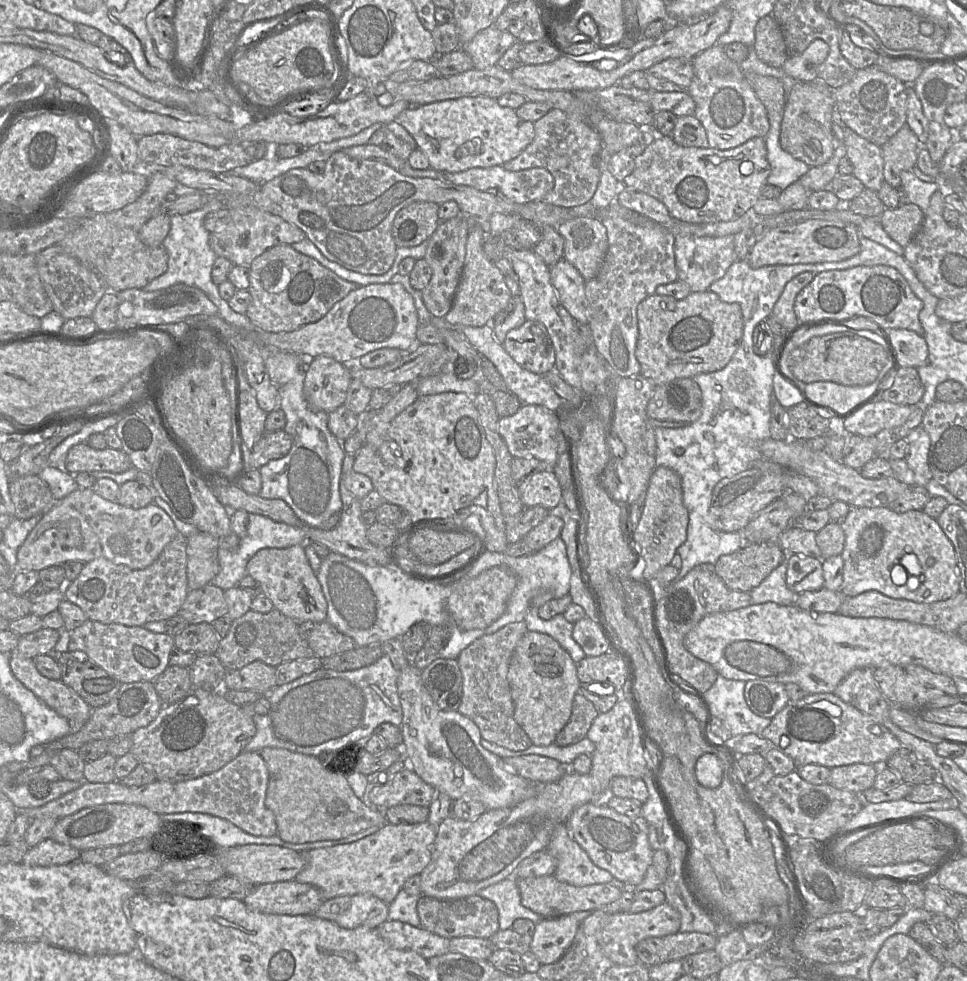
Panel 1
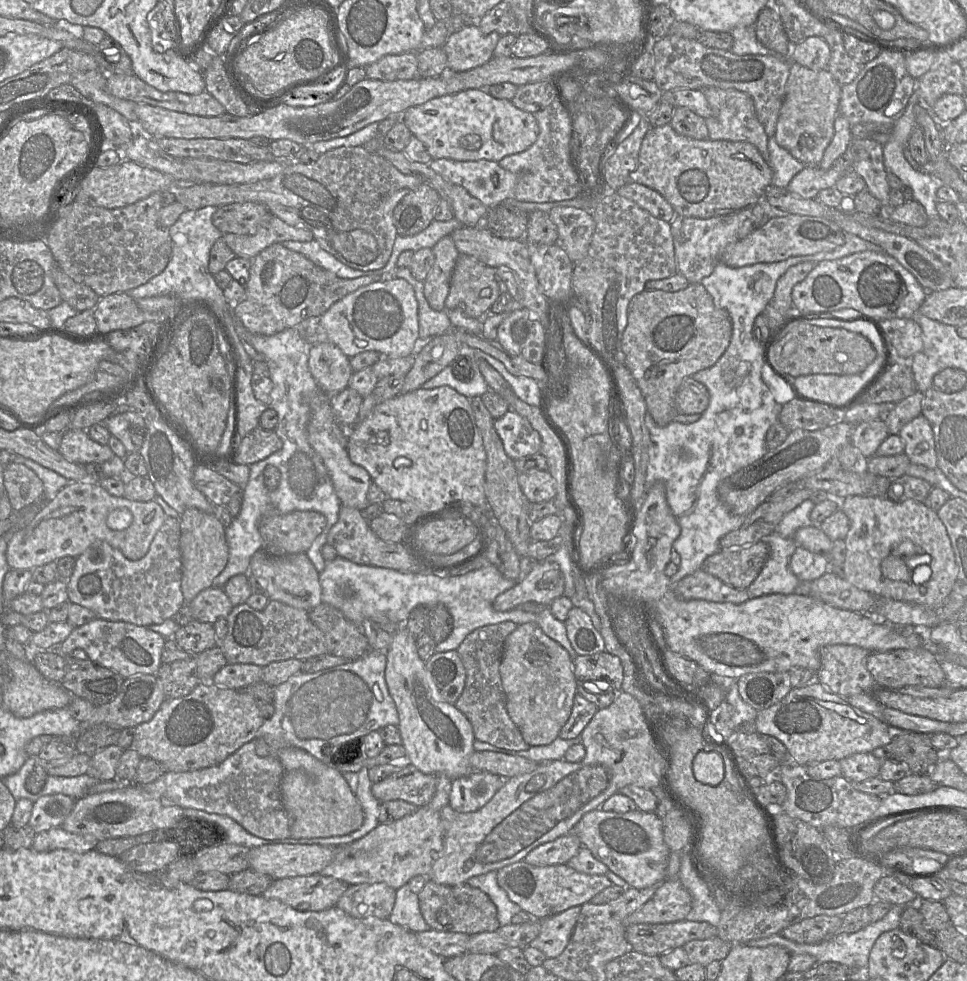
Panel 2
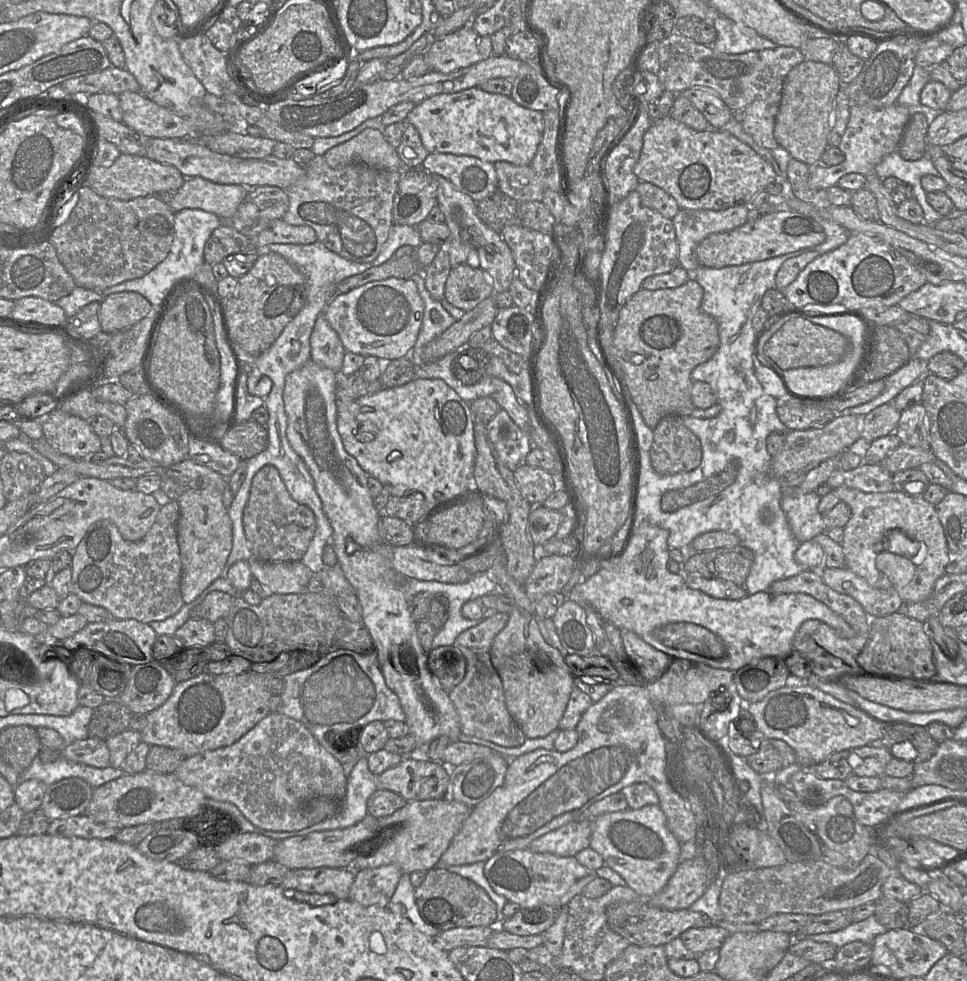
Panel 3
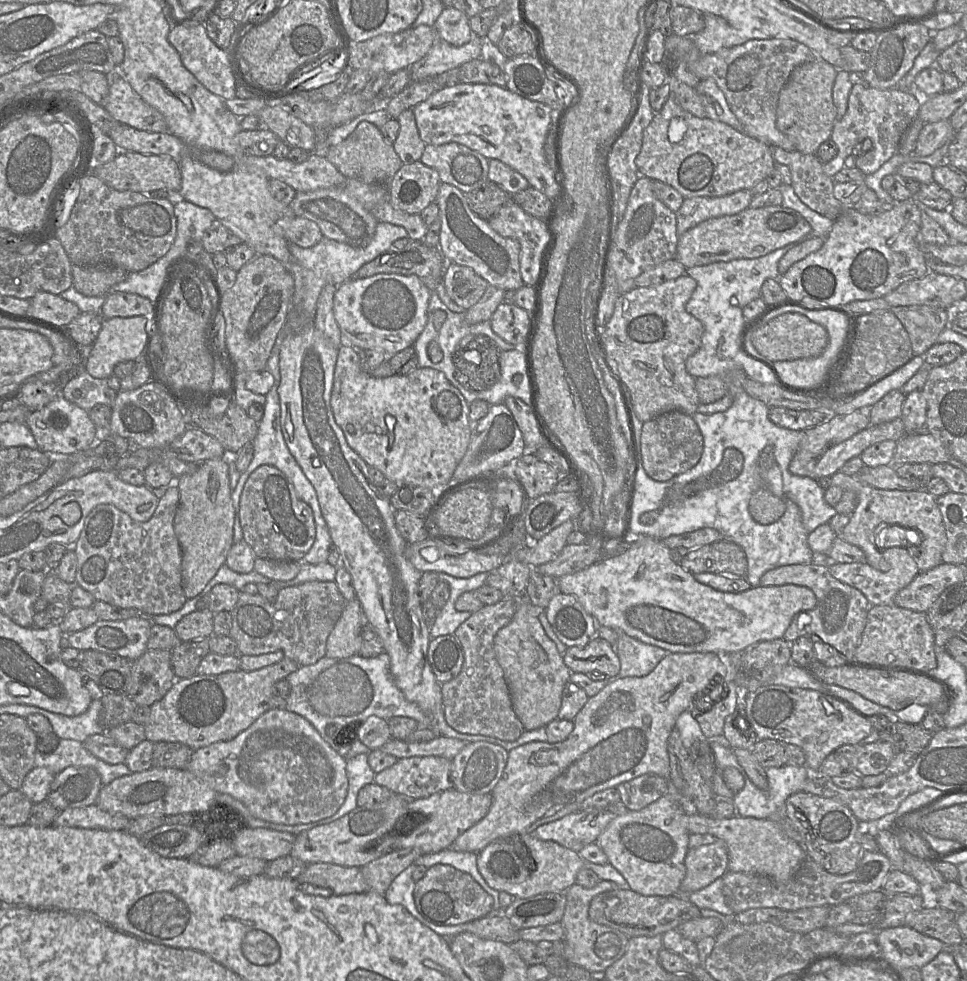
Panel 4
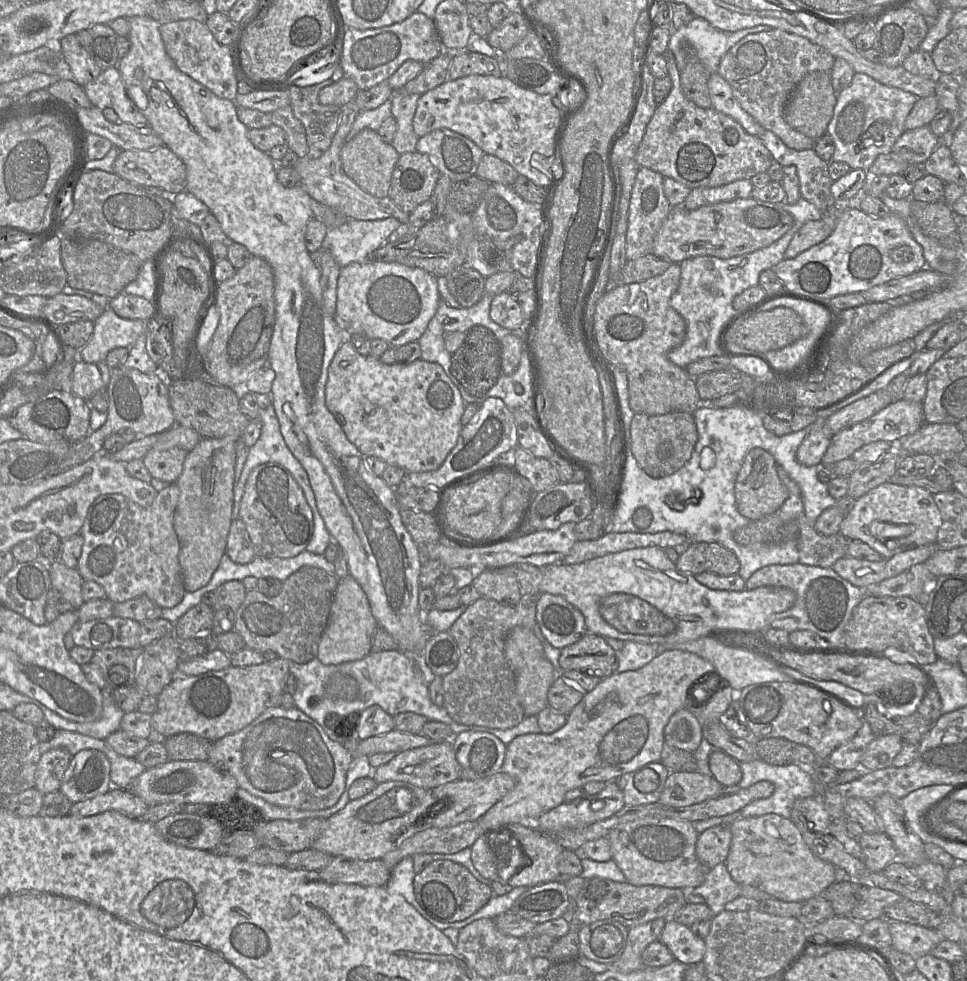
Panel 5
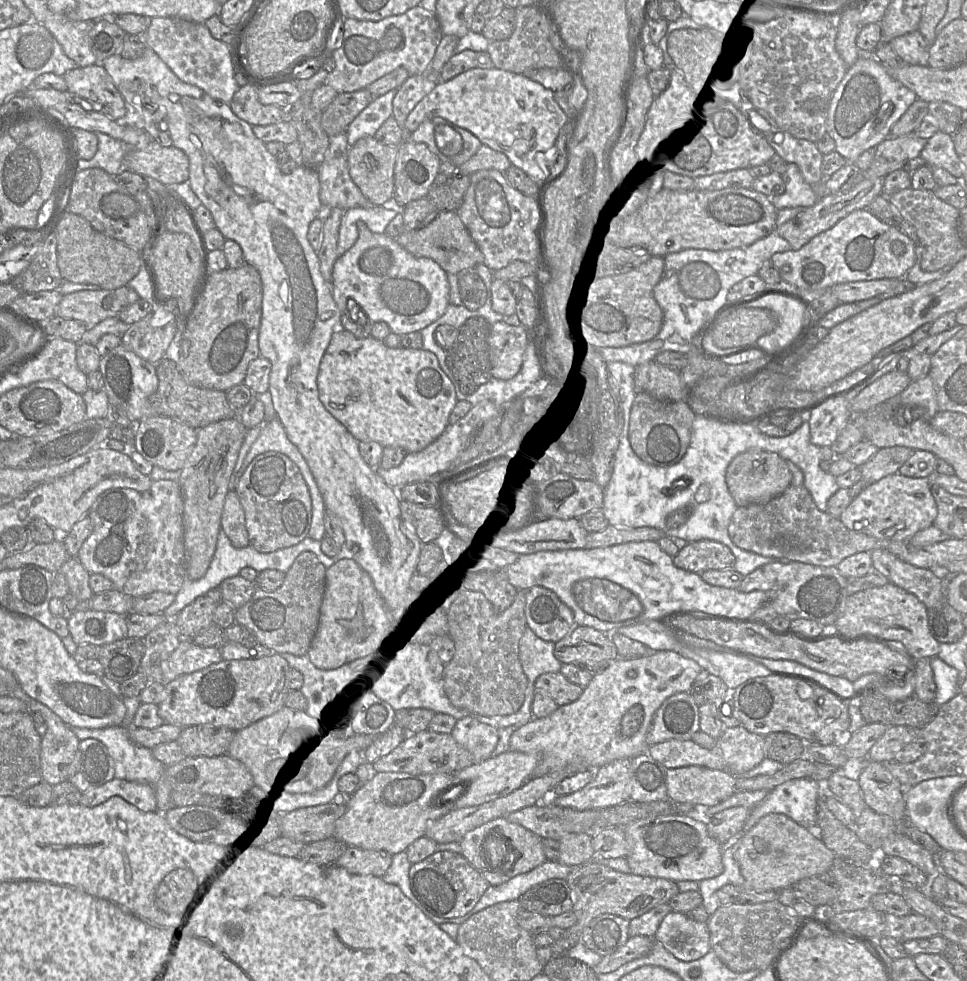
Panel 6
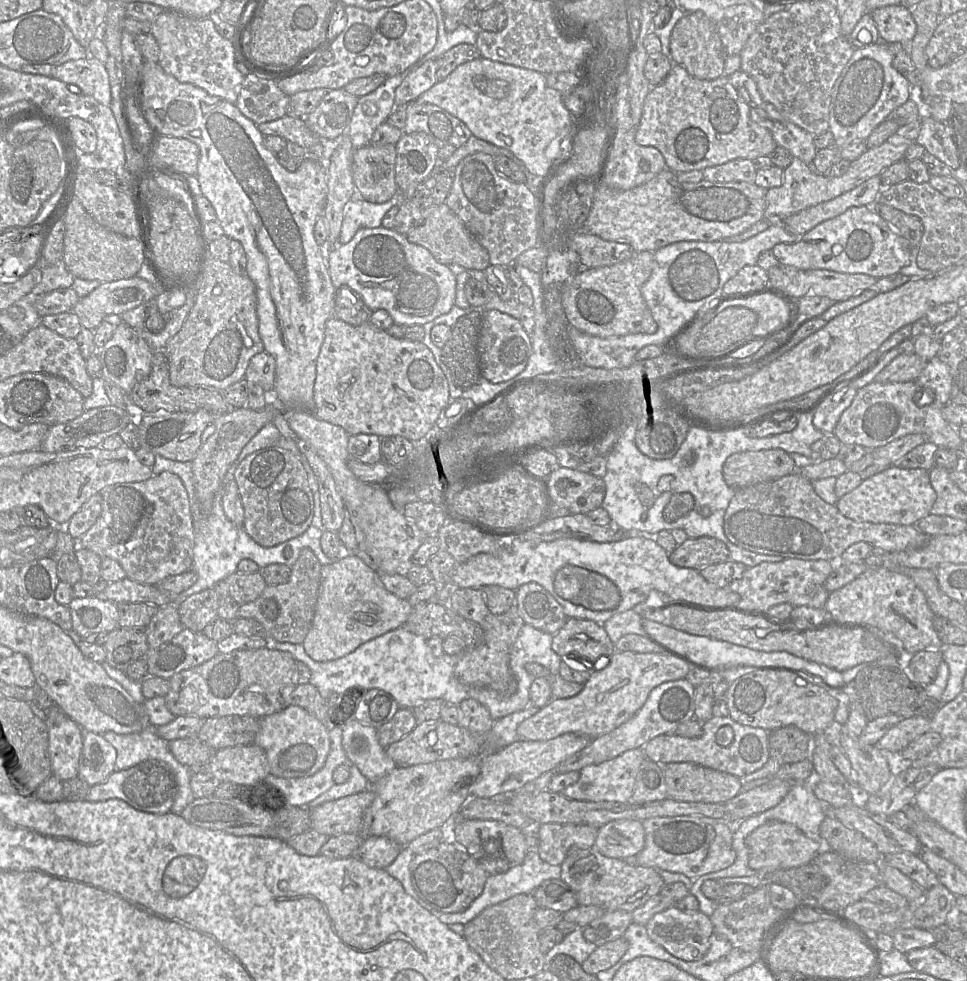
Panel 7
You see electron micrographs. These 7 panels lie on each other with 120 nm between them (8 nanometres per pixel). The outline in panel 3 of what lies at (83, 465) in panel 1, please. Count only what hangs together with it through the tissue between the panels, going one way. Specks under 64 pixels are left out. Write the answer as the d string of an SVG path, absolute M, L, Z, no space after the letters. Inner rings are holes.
M59 407L44 418L32 420L41 420L45 440L61 454L73 458L89 458L92 454L101 450L101 438L92 430L89 421L65 413Z

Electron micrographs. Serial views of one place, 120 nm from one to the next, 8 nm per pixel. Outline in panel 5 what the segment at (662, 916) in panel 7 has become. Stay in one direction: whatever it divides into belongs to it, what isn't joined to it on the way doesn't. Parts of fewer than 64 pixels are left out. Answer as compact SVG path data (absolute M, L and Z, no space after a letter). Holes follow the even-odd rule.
M674 919L666 920L659 940L670 950L676 960L685 964L703 961L706 953L705 940L695 935L690 927Z

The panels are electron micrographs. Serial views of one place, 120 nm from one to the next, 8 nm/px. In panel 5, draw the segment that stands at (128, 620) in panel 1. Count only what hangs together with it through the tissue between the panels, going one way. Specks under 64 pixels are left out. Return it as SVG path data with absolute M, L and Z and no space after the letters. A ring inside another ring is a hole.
M176 483L157 492L149 507L141 507L123 496L112 493L99 496L90 506L80 534L83 546L78 566L83 580L91 580L101 585L105 597L112 603L120 603L140 596L147 596L161 608L178 605L186 593L179 563L180 542L173 527L180 491Z

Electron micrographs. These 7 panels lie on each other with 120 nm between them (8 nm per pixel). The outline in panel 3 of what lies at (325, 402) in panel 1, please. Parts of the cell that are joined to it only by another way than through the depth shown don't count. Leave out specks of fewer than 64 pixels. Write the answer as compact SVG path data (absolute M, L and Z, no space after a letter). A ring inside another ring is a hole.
M323 314L316 319L310 336L310 357L319 366L339 373L343 364L345 349L337 333Z

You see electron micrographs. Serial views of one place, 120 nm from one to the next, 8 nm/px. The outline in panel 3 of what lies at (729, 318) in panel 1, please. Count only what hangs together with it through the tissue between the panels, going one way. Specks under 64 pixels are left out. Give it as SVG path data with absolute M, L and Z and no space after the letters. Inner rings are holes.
M689 278L686 283L676 288L641 288L628 299L619 312L613 345L623 372L622 380L645 423L652 429L665 416L691 415L695 409L691 396L691 372L697 365L709 360L720 346L718 323L701 308L703 292L702 286L693 278Z

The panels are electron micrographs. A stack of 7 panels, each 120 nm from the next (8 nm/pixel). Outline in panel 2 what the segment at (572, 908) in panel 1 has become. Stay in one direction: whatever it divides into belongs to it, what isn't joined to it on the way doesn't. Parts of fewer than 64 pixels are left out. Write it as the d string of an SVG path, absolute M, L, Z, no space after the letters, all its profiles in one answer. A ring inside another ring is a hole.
M523 860L497 870L497 882L512 902L537 919L547 918L573 906L581 906L613 885L606 875L581 873L567 864L534 866Z

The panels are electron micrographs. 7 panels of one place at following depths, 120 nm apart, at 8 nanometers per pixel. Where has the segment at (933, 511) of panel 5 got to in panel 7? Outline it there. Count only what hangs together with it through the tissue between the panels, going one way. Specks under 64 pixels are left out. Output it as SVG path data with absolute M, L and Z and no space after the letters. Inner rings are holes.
M891 465L862 480L858 487L839 498L835 506L843 516L856 522L916 526L922 518L930 514L935 501L936 492L930 483L929 471Z

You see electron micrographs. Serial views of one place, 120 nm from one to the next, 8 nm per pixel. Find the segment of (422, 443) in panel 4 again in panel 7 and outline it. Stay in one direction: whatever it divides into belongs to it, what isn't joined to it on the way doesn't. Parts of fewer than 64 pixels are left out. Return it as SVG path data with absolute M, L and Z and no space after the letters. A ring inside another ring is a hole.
M333 316L325 324L313 396L315 417L342 427L349 436L402 436L416 443L434 430L450 391L445 374L423 342L394 338L370 322L352 326Z

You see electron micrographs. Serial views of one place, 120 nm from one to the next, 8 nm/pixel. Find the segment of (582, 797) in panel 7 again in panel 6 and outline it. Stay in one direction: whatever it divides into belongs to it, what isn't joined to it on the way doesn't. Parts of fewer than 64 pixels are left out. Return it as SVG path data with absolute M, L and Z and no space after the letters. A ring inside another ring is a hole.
M631 759L613 761L594 771L590 783L577 792L550 798L551 804L579 811L605 809L626 802L630 794Z

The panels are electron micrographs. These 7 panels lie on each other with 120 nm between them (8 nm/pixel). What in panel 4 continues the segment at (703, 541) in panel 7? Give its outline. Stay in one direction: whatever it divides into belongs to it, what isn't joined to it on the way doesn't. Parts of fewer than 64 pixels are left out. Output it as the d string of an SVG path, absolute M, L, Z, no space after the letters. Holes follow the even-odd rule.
M723 539L689 550L681 566L693 574L706 572L745 578L748 563L740 545Z

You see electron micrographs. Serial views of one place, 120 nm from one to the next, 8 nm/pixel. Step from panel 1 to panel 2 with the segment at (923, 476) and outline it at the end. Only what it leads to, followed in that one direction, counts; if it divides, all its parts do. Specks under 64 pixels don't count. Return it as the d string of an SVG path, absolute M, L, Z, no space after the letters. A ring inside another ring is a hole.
M923 414L906 424L898 435L904 441L904 453L912 464L923 465L932 470L938 468L933 430Z

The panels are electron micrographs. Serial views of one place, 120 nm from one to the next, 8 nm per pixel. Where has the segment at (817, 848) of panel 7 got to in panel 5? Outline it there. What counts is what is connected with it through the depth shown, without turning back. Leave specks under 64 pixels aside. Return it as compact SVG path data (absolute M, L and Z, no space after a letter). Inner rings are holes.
M777 814L738 817L730 824L732 839L725 864L739 885L751 885L783 901L804 902L840 877L832 863L815 856L790 818Z

